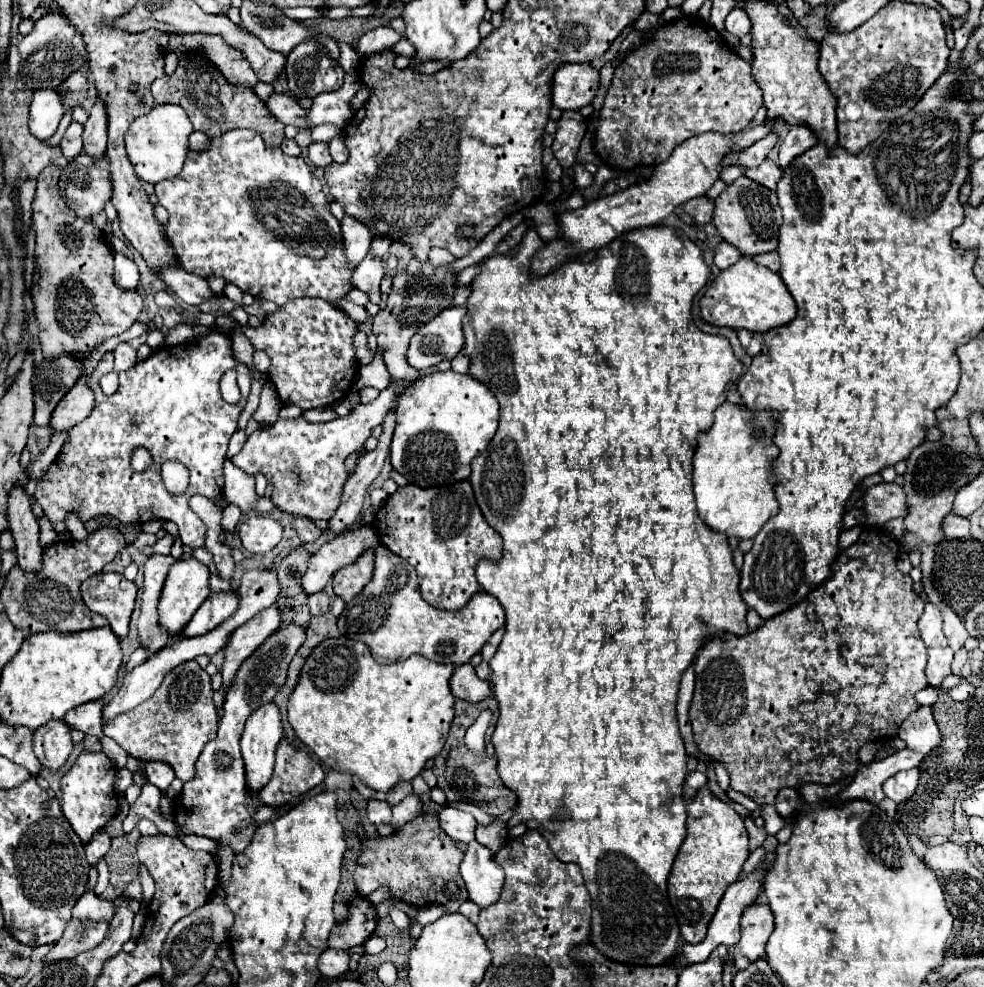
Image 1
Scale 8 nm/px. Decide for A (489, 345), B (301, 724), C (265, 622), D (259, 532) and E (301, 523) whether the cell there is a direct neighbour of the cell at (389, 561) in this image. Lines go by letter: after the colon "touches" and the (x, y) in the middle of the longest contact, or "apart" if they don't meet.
A: touches (499, 604)
B: touches (396, 660)
C: apart
D: apart
E: apart

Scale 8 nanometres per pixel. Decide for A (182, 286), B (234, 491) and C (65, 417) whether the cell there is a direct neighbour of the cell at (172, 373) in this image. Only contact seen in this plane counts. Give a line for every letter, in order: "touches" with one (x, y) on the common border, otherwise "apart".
A: apart
B: touches (222, 482)
C: touches (91, 409)

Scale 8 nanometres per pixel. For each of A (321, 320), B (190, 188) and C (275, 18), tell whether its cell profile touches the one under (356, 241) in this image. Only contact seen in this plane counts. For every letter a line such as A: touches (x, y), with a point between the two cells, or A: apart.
A: apart
B: touches (342, 247)
C: apart

